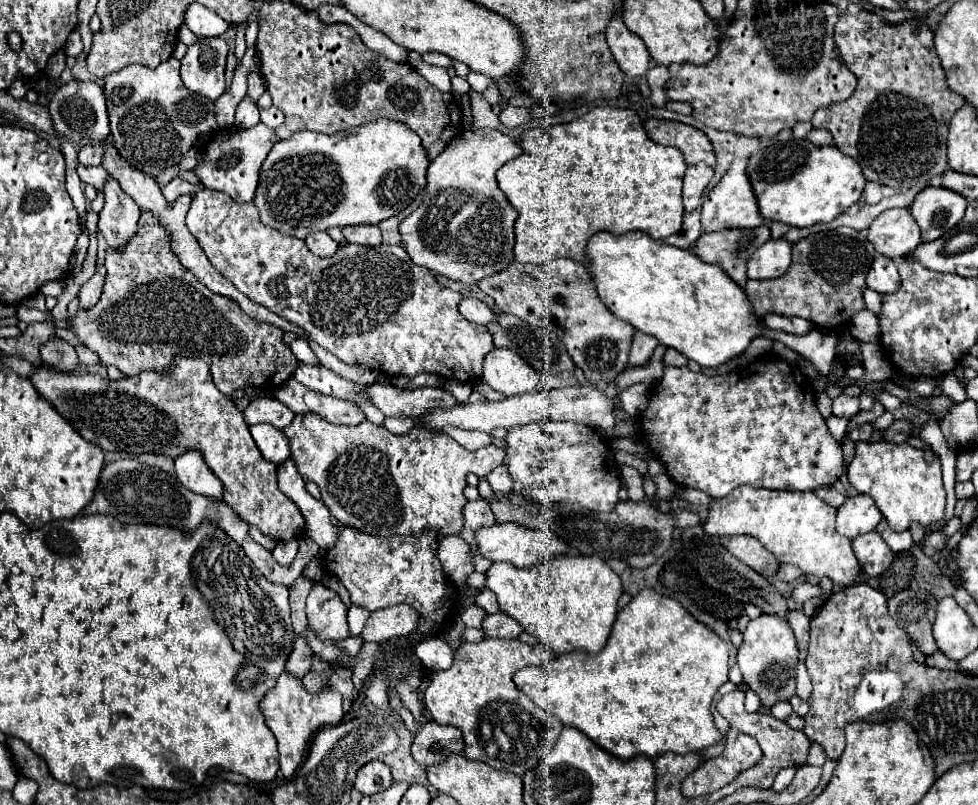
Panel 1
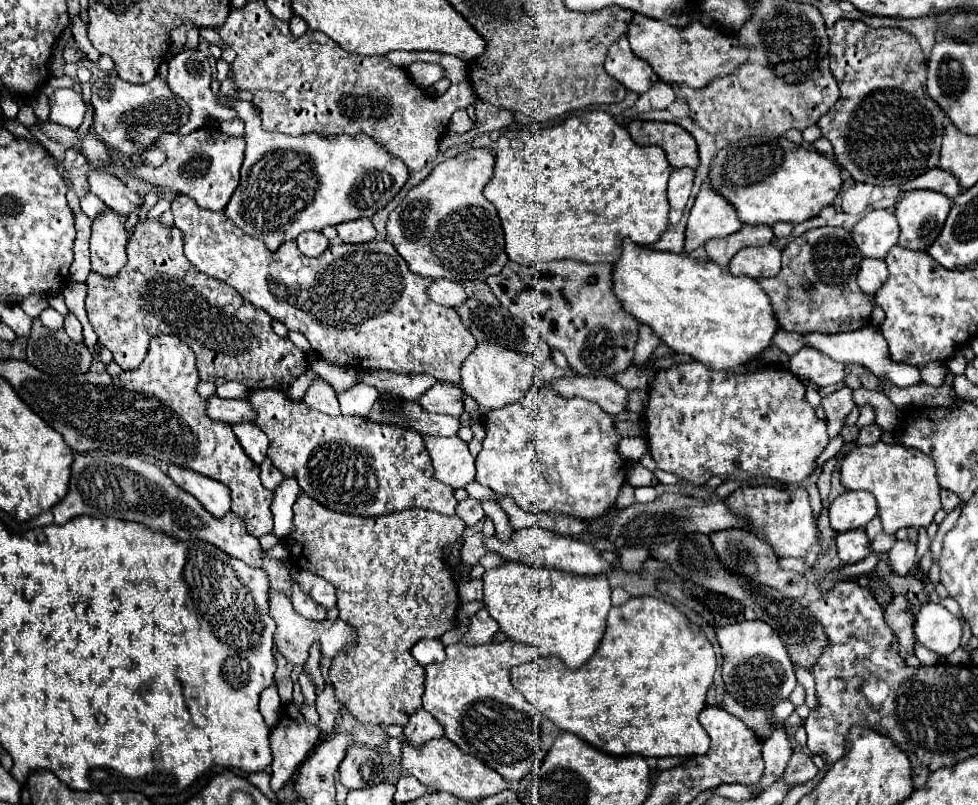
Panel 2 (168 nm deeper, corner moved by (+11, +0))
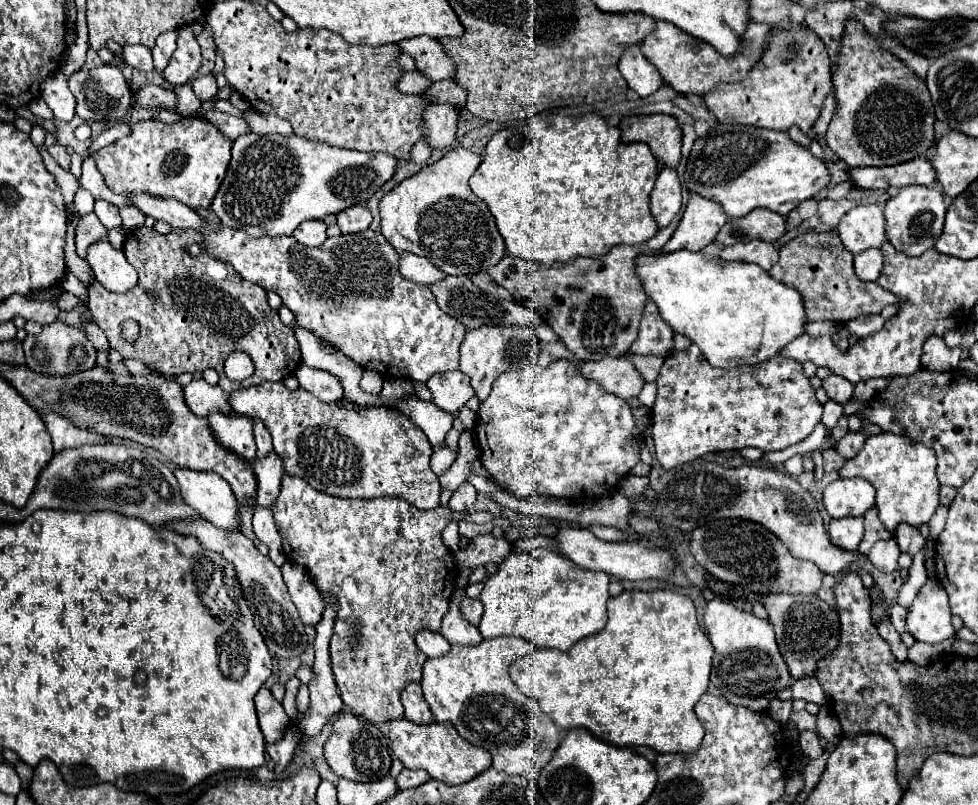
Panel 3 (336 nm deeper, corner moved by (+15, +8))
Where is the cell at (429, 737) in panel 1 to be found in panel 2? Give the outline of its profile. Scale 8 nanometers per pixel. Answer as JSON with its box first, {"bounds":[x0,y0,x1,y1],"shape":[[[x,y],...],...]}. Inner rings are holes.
{"bounds":[404,709,444,747],"shape":[[[418,709],[404,727],[404,737],[410,747],[422,747],[424,743],[438,739],[442,735],[444,735],[444,727],[424,709]]]}

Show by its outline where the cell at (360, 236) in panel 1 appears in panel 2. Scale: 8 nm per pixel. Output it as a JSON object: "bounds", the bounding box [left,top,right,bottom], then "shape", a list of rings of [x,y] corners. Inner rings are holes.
{"bounds":[336,219,376,243],"shape":[[[356,219],[348,223],[340,223],[336,225],[336,231],[342,243],[368,243],[376,235],[370,219]]]}

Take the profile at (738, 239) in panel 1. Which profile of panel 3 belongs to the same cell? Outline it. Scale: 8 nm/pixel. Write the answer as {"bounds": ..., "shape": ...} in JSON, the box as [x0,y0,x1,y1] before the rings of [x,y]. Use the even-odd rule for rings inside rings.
{"bounds":[716,207,786,245],"shape":[[[758,207],[756,211],[750,211],[748,215],[726,223],[720,229],[716,241],[722,245],[734,245],[738,241],[758,237],[762,241],[774,243],[784,233],[786,233],[786,217],[778,215],[774,211],[764,211],[762,207]]]}

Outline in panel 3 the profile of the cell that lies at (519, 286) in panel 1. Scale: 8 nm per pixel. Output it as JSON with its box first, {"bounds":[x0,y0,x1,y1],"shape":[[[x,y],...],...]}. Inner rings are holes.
{"bounds":[488,245,646,361],"shape":[[[616,245],[612,247],[612,251],[604,257],[598,259],[574,259],[574,263],[556,263],[550,269],[544,269],[542,265],[536,263],[528,263],[524,259],[516,259],[516,257],[502,257],[498,265],[488,269],[488,275],[502,285],[504,289],[508,289],[512,293],[512,297],[530,307],[532,311],[536,311],[536,315],[540,315],[542,321],[546,321],[548,325],[552,325],[552,329],[556,331],[558,339],[582,361],[596,361],[602,357],[624,357],[630,351],[632,341],[638,335],[638,325],[640,325],[640,317],[646,305],[646,295],[644,295],[644,287],[642,287],[642,279],[636,273],[636,257],[644,253],[642,245]]]}

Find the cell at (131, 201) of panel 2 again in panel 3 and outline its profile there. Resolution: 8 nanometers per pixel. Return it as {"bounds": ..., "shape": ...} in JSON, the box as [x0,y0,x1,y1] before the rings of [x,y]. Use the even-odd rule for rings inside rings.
{"bounds":[128,195,204,233],"shape":[[[132,195],[128,197],[138,209],[142,209],[146,215],[154,219],[164,219],[174,229],[196,229],[202,233],[204,219],[196,215],[190,207],[172,201],[172,199],[148,199],[148,195]]]}

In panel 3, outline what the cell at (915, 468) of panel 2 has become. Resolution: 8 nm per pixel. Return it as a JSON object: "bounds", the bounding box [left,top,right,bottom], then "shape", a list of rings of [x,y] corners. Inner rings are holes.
{"bounds":[840,433,940,533],"shape":[[[880,433],[868,437],[860,453],[844,463],[844,467],[840,469],[840,477],[864,477],[876,487],[876,507],[880,513],[880,521],[890,533],[894,533],[900,523],[908,523],[912,527],[928,523],[936,507],[940,505],[940,483],[936,479],[934,451],[906,435]]]}

